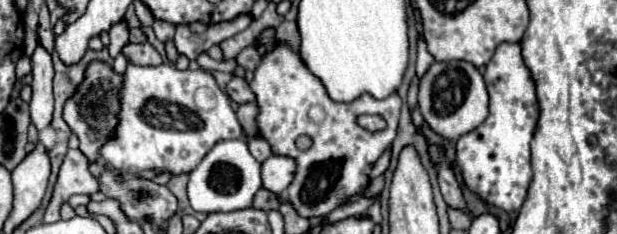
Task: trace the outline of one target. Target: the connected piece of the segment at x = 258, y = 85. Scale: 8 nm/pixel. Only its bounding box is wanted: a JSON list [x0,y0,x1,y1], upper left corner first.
[249,44,401,218]

